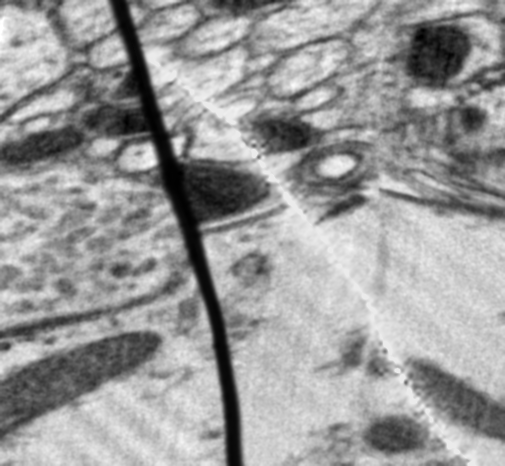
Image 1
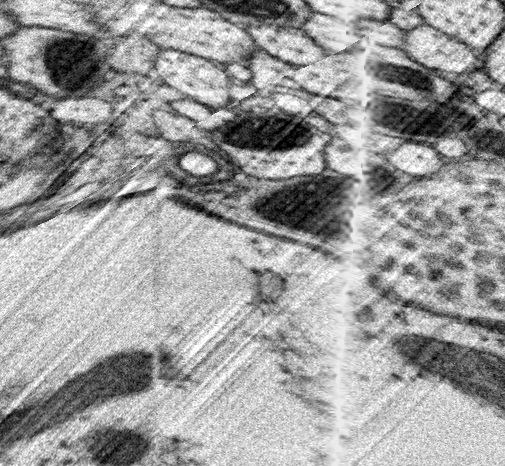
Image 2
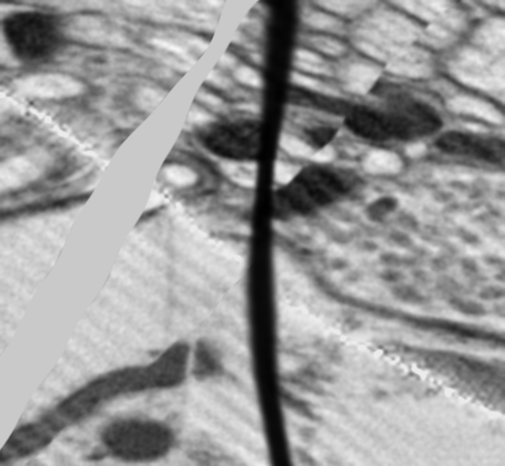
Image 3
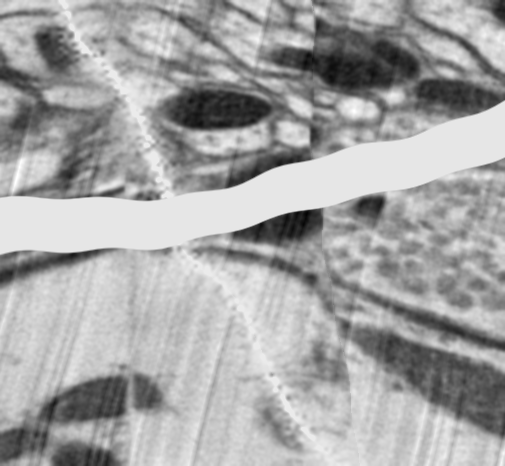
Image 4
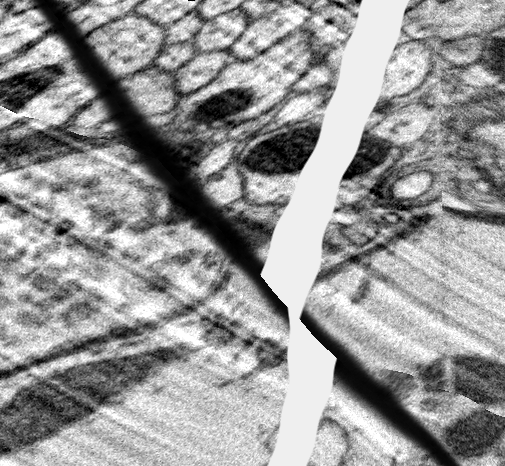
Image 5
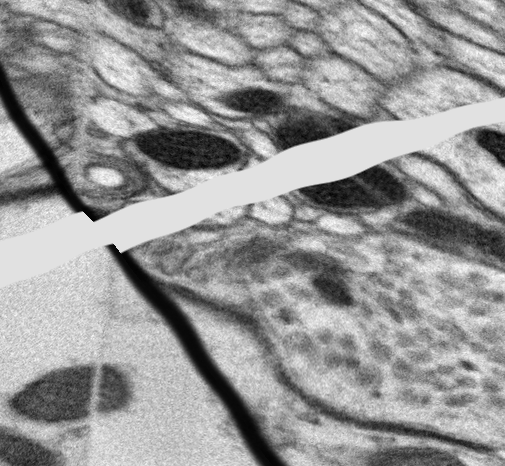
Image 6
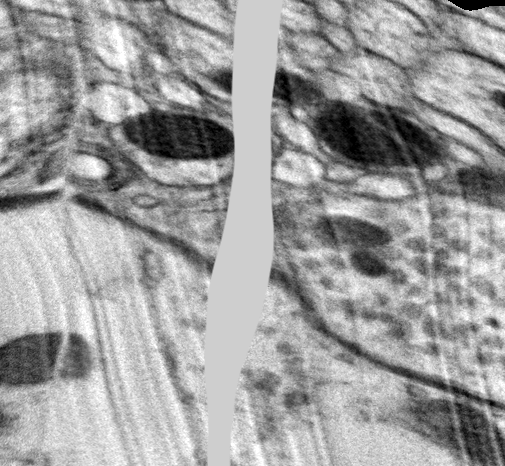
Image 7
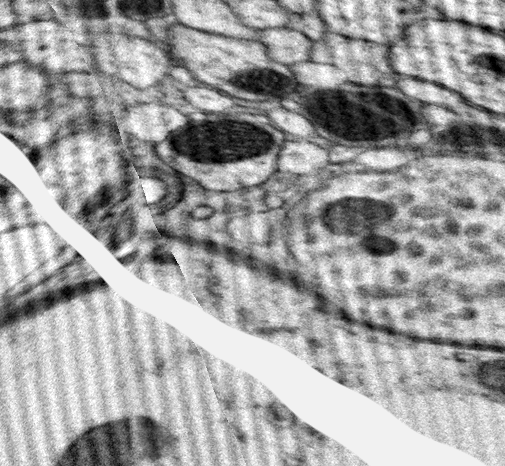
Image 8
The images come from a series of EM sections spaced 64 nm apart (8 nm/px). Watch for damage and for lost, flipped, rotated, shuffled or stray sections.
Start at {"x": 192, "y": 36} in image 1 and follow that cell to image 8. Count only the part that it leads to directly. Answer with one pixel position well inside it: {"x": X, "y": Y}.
{"x": 207, "y": 11}

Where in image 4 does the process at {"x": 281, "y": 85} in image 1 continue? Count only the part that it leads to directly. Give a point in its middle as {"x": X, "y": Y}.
{"x": 156, "y": 33}

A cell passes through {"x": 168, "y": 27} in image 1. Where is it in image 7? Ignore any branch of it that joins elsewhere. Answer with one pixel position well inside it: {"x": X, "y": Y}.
{"x": 299, "y": 16}

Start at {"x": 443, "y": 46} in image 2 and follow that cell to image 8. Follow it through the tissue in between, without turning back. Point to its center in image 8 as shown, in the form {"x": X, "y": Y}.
{"x": 361, "y": 60}

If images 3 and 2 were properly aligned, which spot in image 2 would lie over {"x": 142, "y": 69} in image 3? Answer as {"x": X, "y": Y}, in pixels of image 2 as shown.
{"x": 153, "y": 91}

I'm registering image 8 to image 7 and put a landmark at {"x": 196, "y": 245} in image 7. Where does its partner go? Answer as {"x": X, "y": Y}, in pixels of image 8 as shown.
{"x": 258, "y": 250}

